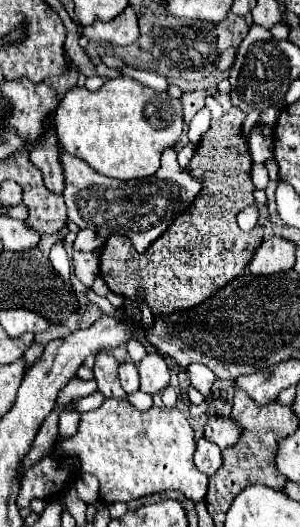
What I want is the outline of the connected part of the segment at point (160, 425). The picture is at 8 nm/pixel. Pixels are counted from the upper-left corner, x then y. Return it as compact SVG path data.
M106 398L98 410L80 414L78 436L72 436L68 440L58 440L54 454L48 458L42 458L40 466L30 468L30 472L24 476L24 482L22 482L22 508L26 508L30 504L30 500L34 500L34 498L50 500L50 498L58 496L64 482L68 482L68 478L72 478L76 474L72 470L64 470L62 456L76 456L80 460L80 472L90 472L100 480L100 498L106 504L114 504L114 502L128 504L130 500L138 500L142 496L150 496L150 494L164 494L168 490L178 490L188 500L202 502L208 492L208 476L196 470L194 460L192 460L194 448L196 448L196 444L194 444L192 426L180 410L152 406L146 412L140 412L126 398L122 398L122 400Z

